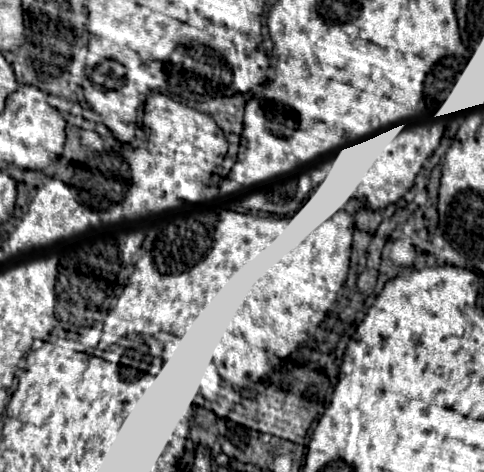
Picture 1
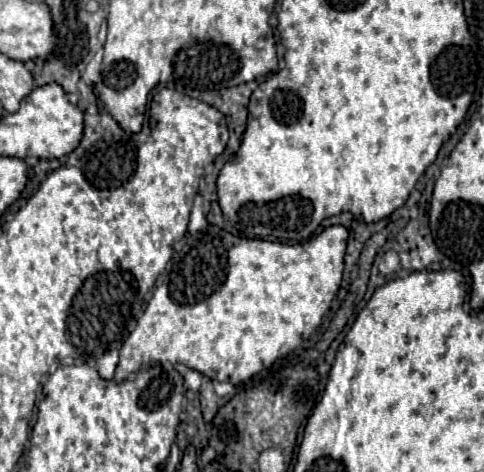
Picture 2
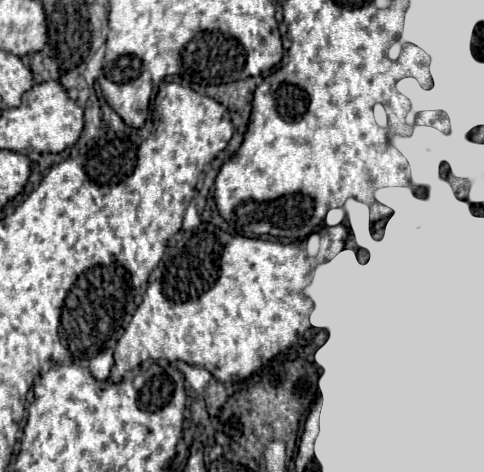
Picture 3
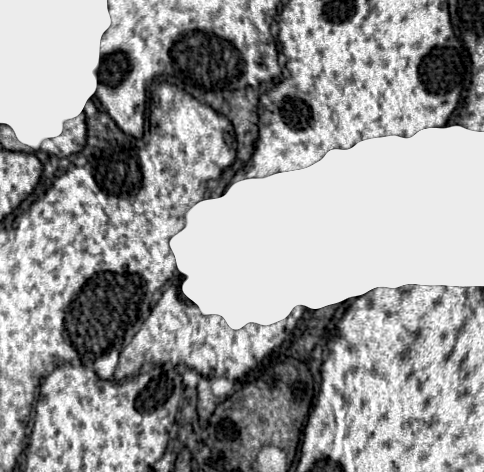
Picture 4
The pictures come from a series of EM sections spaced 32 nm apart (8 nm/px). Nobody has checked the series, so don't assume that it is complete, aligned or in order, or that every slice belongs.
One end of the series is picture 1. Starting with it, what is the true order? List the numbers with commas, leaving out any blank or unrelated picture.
1, 3, 2, 4

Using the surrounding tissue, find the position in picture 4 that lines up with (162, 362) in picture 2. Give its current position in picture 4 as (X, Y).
(163, 361)

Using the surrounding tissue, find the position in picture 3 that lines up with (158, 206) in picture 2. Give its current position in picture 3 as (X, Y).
(155, 204)

